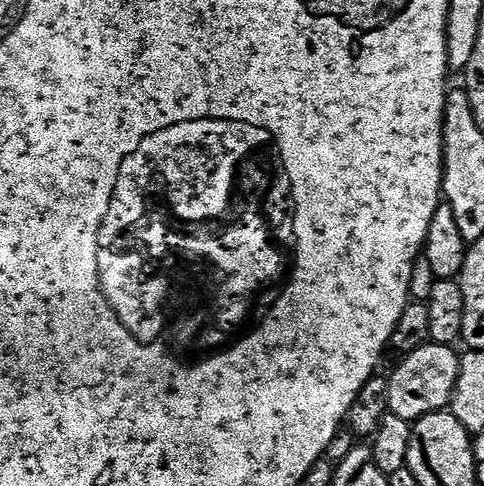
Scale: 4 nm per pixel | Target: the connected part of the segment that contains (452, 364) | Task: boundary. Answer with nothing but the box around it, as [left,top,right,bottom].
[388,342,459,424]

